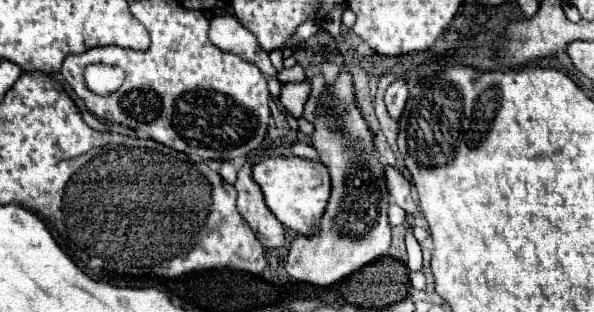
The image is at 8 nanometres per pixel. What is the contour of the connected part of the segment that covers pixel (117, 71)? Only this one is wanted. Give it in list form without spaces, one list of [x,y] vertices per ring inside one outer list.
[[[90,64],[84,72],[86,86],[96,94],[110,94],[118,90],[118,86],[124,82],[124,72],[118,66],[108,64]]]

